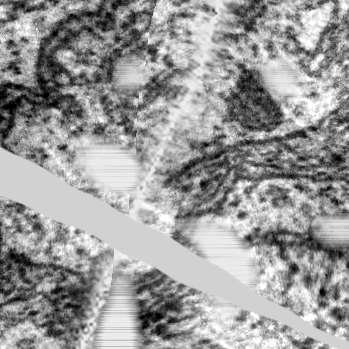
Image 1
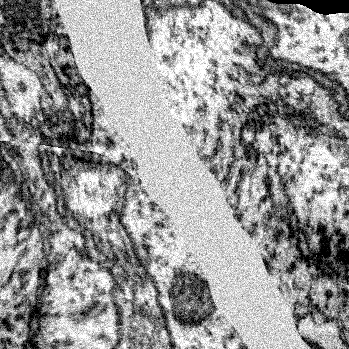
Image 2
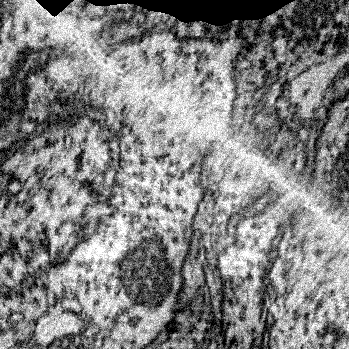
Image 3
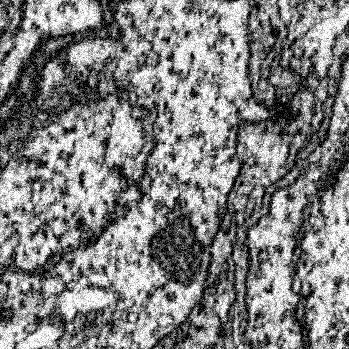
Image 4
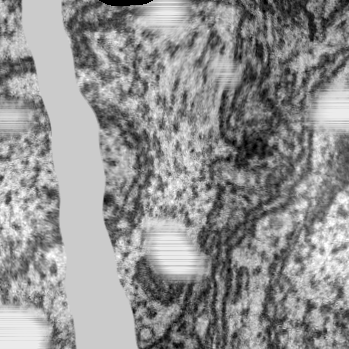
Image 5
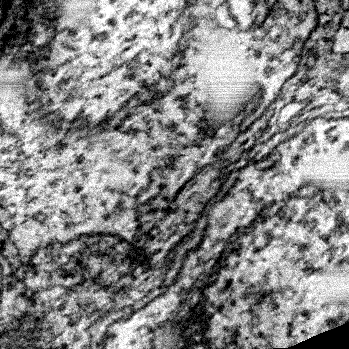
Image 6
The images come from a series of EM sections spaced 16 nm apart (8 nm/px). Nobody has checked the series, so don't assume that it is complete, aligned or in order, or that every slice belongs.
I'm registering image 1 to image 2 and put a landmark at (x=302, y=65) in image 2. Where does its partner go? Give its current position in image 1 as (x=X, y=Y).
(x=37, y=61)

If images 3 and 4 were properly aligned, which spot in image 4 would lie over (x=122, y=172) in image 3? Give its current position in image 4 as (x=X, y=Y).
(x=152, y=154)

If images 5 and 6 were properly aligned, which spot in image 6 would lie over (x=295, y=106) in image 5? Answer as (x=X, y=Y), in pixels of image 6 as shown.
(x=119, y=302)

